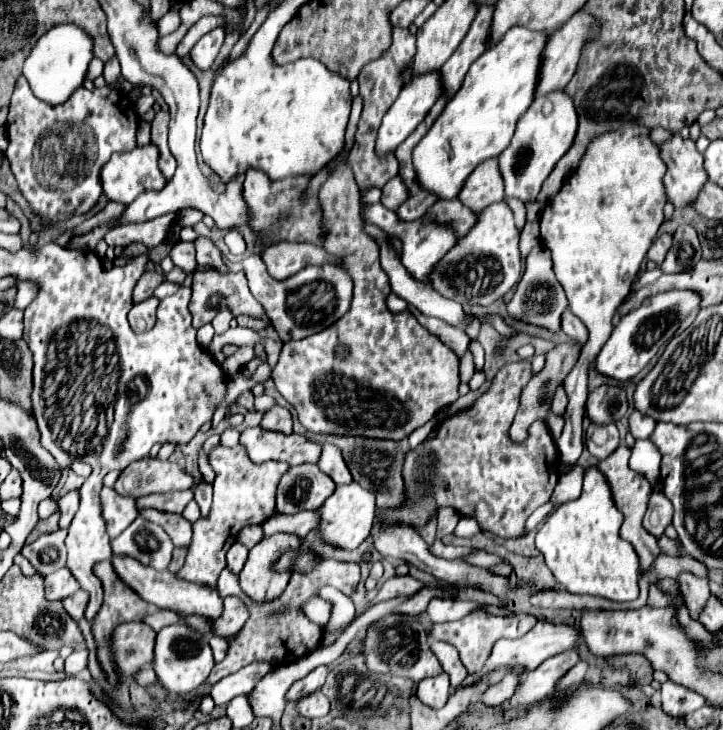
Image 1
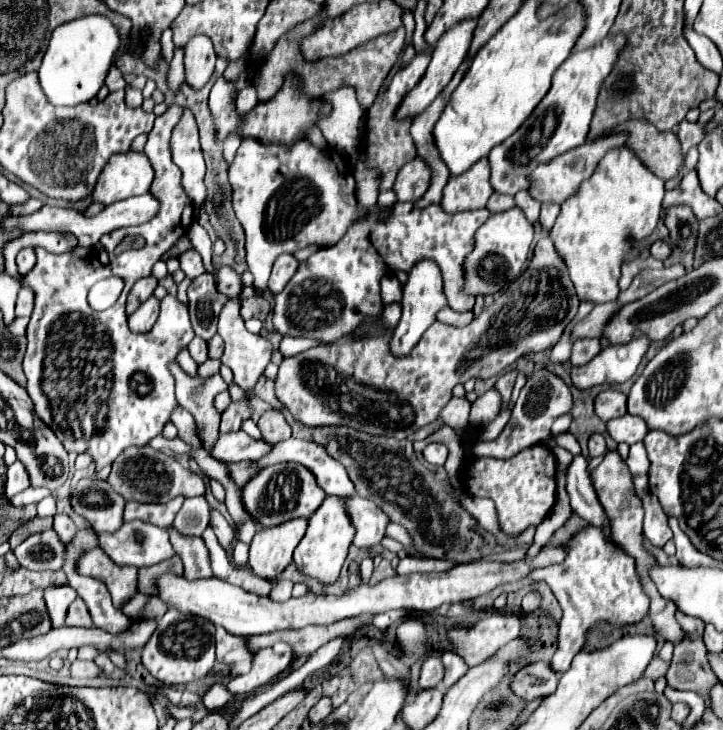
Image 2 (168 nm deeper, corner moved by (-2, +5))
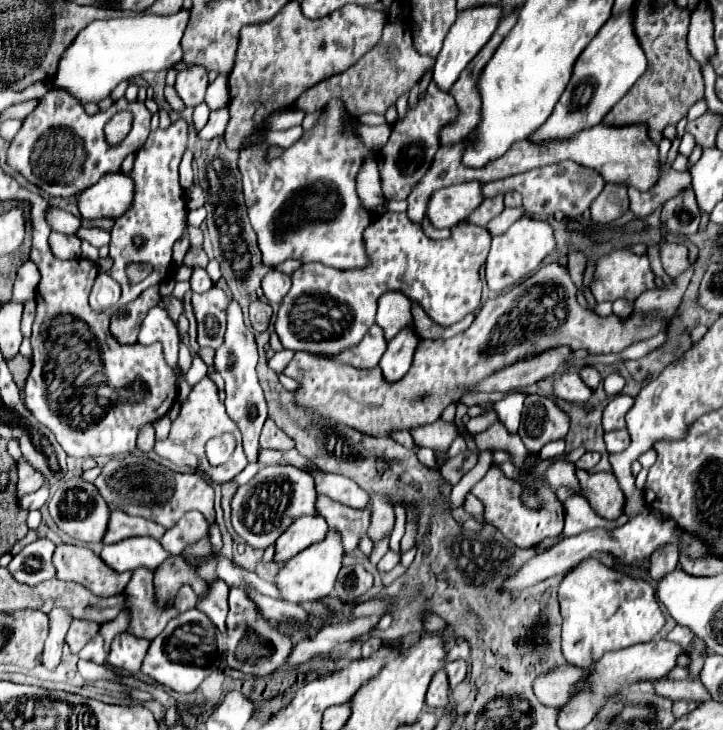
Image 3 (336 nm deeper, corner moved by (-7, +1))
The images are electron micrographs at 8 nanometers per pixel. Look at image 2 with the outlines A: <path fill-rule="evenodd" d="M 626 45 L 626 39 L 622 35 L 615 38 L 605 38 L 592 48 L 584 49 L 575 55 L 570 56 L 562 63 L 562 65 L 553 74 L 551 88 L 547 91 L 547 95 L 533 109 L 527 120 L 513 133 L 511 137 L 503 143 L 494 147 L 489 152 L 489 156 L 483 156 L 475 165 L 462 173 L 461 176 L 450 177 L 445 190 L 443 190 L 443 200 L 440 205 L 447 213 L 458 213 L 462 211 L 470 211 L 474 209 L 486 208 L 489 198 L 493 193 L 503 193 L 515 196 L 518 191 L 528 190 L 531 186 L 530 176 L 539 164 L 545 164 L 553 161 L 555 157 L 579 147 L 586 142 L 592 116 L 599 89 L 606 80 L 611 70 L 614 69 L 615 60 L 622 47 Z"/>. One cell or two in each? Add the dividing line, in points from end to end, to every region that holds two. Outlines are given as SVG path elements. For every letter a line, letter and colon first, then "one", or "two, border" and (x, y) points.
A: two, border (488, 156), (489, 180), (495, 191)

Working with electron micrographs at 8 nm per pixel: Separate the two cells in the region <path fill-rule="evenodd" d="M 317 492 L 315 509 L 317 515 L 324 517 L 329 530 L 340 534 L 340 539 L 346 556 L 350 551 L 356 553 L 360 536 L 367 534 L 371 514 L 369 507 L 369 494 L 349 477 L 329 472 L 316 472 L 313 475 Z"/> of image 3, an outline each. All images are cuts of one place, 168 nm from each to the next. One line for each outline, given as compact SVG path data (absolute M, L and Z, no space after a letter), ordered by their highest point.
M316 472L313 475L317 493L331 497L337 503L362 510L369 503L369 494L349 477L329 472Z
M317 493L315 509L317 515L324 517L329 530L340 534L340 539L346 556L350 551L356 553L360 536L367 534L371 514L369 507L357 510L337 503L331 497Z

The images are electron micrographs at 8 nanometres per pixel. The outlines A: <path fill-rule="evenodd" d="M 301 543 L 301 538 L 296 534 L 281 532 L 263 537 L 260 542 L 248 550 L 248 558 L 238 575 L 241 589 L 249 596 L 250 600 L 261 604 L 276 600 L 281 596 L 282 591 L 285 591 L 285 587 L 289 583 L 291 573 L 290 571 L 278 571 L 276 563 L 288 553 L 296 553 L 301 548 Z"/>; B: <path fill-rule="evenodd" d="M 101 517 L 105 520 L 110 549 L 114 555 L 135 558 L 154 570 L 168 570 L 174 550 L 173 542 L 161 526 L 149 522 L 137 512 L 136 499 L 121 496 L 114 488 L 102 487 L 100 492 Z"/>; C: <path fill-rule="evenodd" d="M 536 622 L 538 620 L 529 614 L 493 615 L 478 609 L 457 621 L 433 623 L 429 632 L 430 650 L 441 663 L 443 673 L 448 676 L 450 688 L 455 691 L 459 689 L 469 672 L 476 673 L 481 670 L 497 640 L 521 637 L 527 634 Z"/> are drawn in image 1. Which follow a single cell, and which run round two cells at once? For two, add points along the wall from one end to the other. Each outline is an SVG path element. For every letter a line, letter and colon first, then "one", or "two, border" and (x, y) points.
A: one
B: two, border (139, 514), (120, 534), (110, 539)
C: two, border (429, 640), (434, 638), (447, 641), (456, 650), (461, 664), (468, 672)

